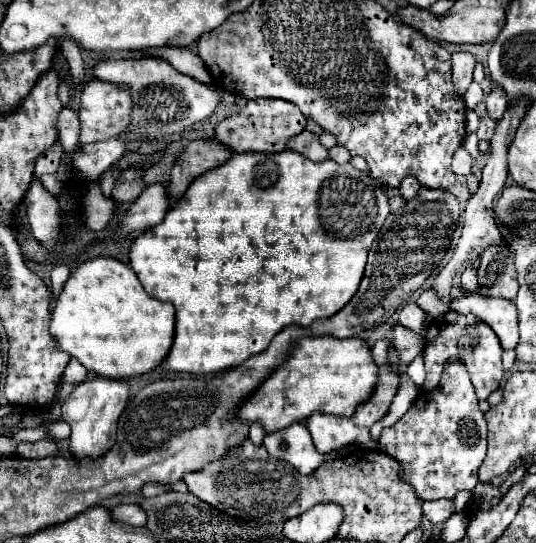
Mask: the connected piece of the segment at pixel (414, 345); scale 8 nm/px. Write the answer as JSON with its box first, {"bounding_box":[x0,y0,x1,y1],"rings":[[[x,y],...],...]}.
{"bounding_box":[393,324,423,374],"rings":[[[399,324],[393,328],[393,334],[395,334],[395,340],[393,340],[393,346],[399,354],[399,366],[401,366],[401,374],[407,372],[407,366],[421,354],[423,350],[423,338],[421,336],[415,336],[411,330],[405,330],[401,328]]]}

